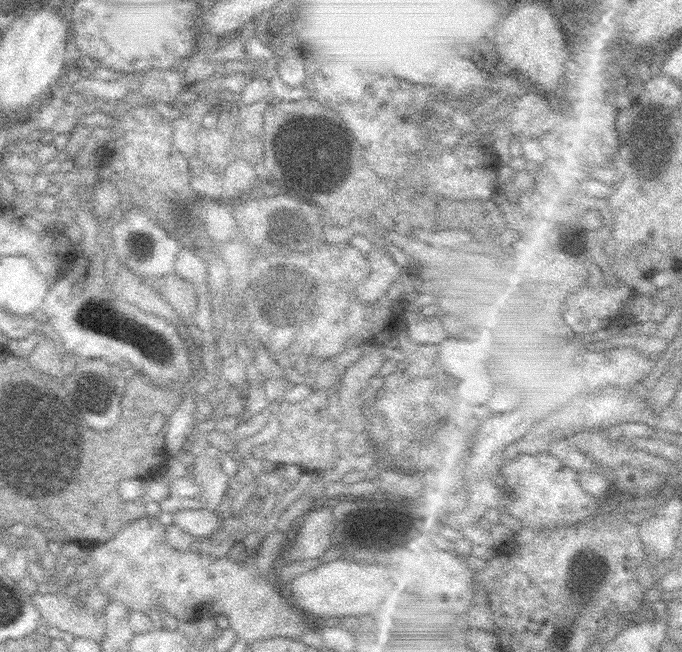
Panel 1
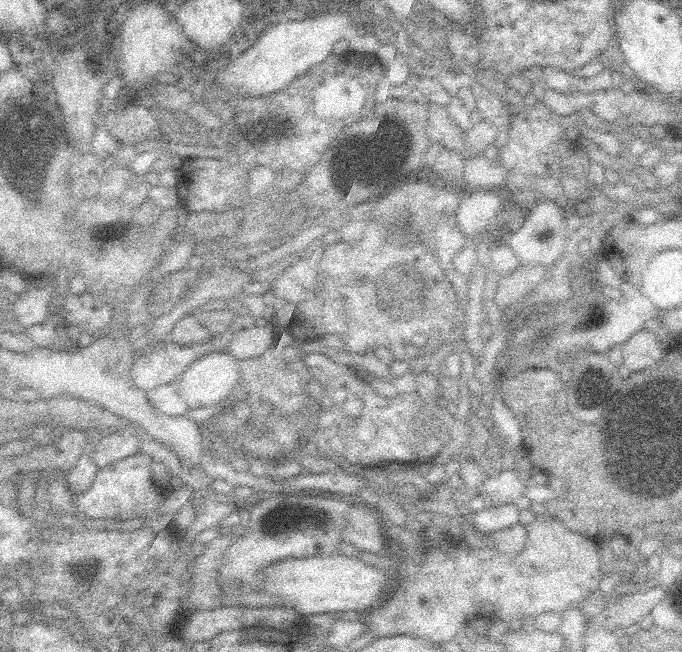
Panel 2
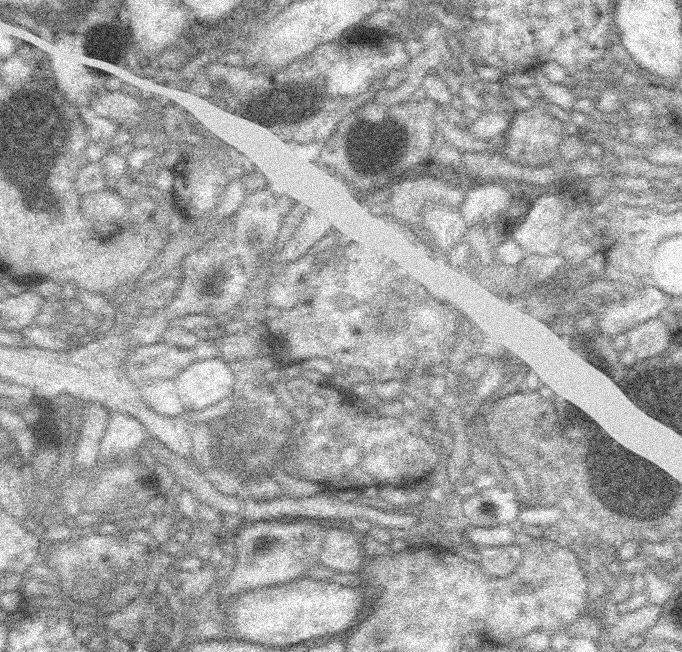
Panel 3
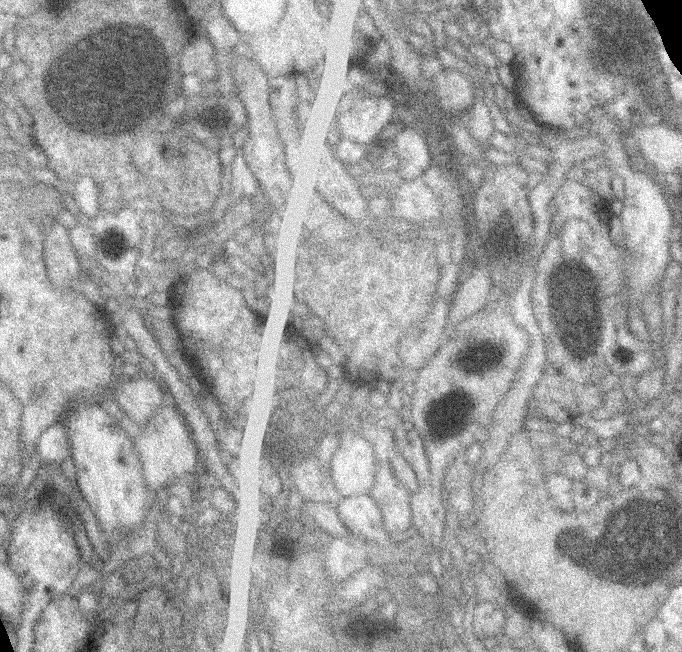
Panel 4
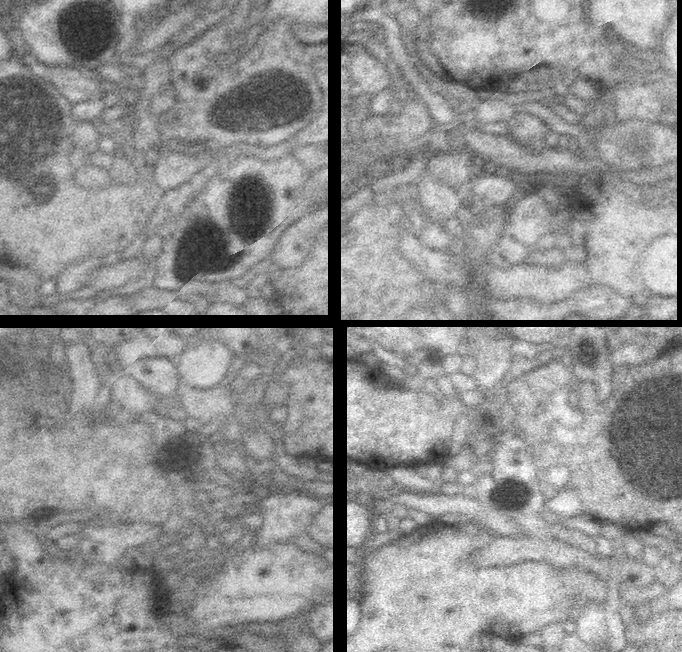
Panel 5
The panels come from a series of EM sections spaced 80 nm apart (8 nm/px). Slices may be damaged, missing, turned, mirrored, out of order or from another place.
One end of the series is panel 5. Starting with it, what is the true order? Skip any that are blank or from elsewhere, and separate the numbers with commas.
5, 4, 3, 2, 1

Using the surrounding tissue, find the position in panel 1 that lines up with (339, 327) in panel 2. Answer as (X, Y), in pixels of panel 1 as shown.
(348, 330)

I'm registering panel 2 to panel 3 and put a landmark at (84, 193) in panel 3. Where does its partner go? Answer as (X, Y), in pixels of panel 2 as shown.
(85, 194)

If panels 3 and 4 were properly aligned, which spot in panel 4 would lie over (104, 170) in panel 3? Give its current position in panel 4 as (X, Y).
(588, 486)

